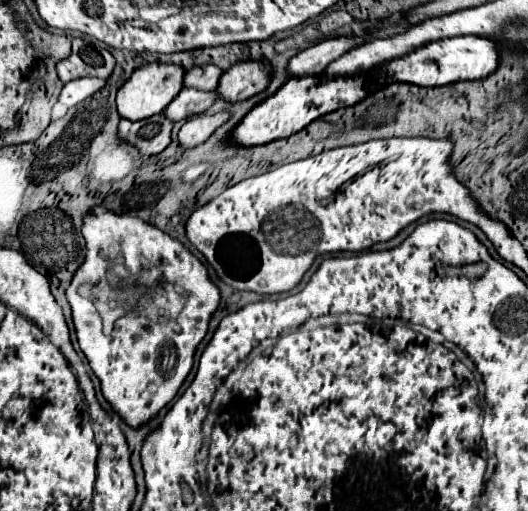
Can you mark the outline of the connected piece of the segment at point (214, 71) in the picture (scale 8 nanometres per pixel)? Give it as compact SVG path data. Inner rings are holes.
M208 64L208 66L200 66L200 68L192 68L190 72L184 74L184 88L194 88L194 90L202 90L202 92L214 92L218 86L222 70Z

